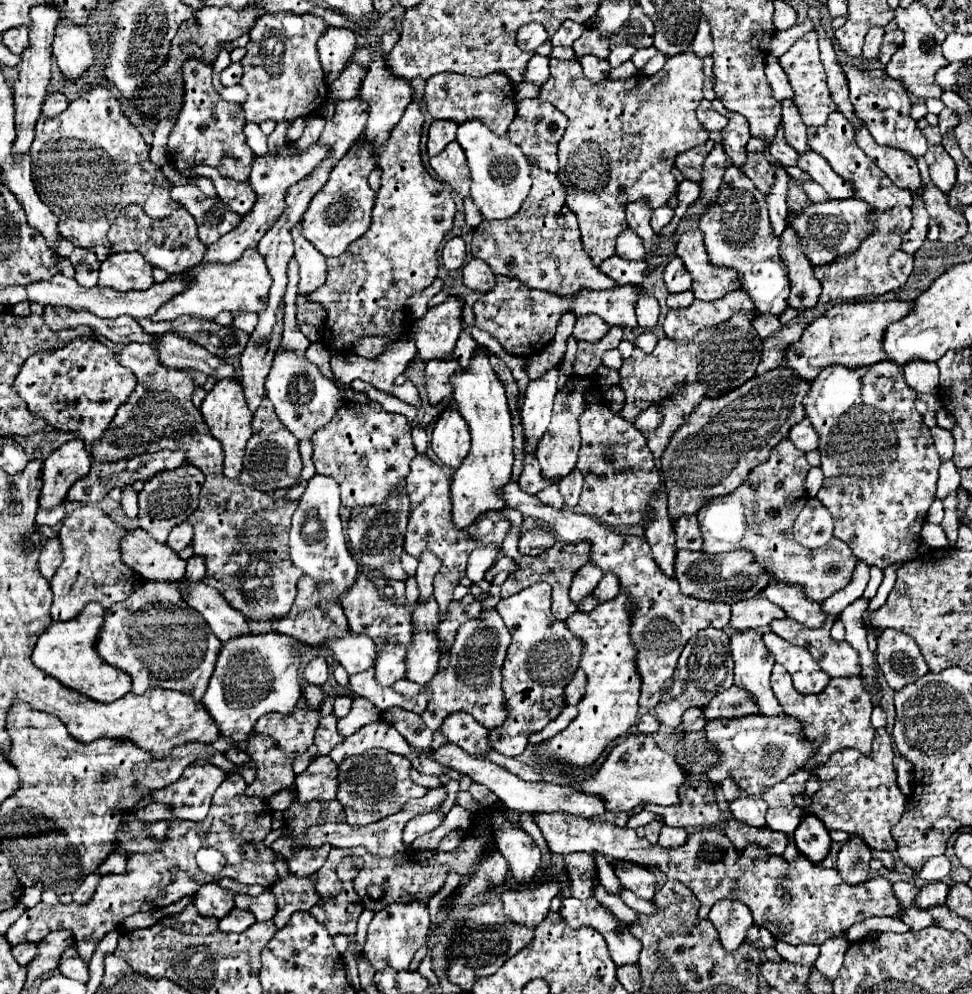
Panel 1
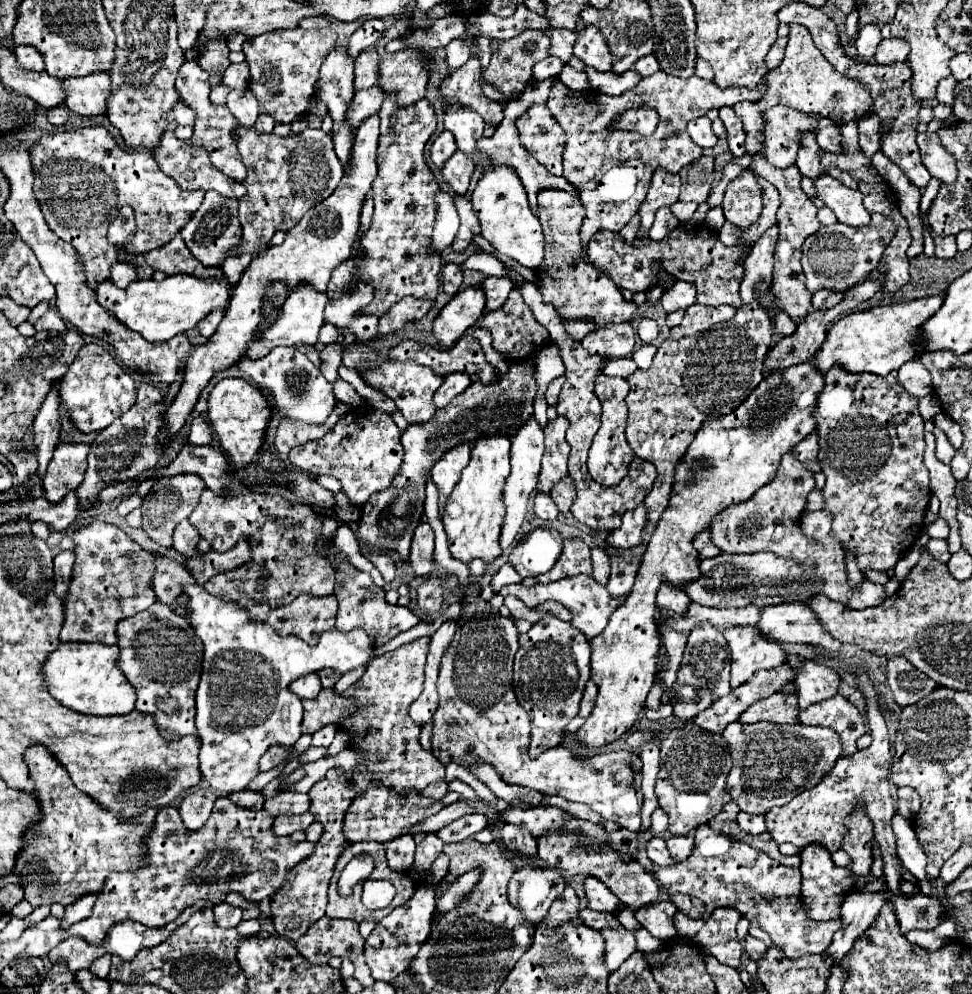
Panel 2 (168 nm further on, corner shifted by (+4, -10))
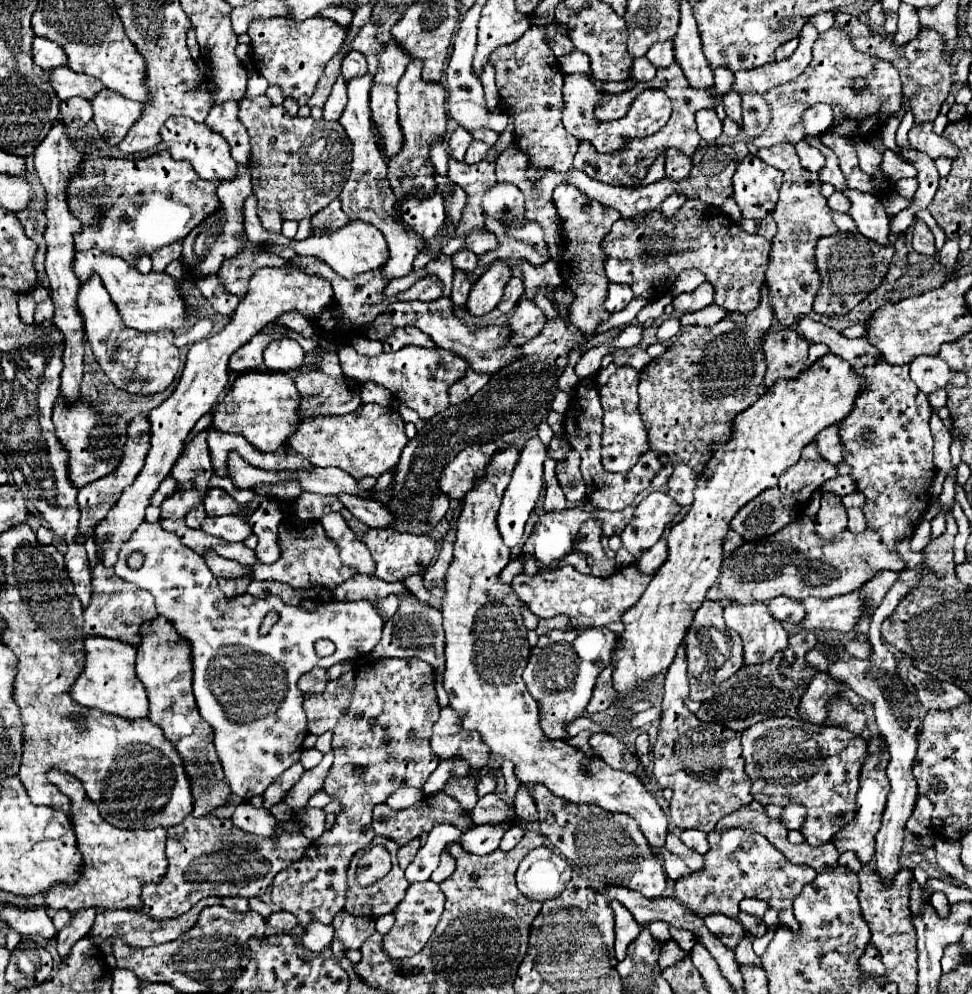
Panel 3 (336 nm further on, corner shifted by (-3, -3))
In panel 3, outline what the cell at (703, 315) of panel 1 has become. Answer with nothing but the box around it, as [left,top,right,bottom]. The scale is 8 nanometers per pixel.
[680,305,726,327]

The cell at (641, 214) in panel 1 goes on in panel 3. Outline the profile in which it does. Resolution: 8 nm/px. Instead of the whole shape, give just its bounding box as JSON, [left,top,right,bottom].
[666,147,692,181]

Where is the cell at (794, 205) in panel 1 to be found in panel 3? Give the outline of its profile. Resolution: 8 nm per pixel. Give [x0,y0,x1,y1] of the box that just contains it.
[758,143,838,327]

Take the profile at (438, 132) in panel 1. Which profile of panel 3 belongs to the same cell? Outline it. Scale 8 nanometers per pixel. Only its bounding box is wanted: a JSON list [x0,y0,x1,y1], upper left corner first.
[448,127,472,161]

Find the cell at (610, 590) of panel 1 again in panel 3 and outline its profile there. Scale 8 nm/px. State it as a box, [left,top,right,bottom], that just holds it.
[634,539,668,575]

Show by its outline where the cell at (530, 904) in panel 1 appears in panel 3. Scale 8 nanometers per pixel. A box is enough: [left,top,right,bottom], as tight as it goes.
[516,847,572,901]

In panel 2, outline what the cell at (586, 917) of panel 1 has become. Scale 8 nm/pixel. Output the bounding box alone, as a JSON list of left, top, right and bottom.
[579,908,637,972]

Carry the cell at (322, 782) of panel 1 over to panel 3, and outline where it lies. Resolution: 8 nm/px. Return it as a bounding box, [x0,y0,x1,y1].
[272,659,440,927]

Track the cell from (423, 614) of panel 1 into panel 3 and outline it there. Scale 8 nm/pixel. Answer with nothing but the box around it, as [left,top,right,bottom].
[424,527,454,597]

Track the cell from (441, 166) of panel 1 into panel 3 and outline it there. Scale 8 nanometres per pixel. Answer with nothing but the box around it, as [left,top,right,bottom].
[464,141,490,165]

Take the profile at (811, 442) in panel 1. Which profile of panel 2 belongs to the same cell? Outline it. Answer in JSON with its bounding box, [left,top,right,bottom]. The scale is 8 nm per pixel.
[791,434,819,472]

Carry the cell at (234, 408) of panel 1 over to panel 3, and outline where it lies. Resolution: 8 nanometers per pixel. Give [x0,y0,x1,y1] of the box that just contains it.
[214,371,300,453]

